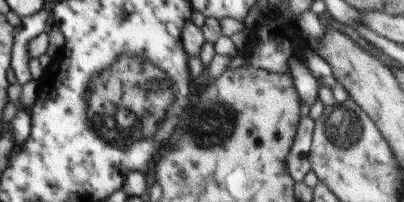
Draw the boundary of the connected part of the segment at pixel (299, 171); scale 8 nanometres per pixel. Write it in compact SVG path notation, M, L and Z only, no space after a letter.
M300 116L296 125L296 132L292 139L292 148L286 154L287 171L291 172L292 180L302 181L308 170L311 170L308 162L314 121L308 116Z

